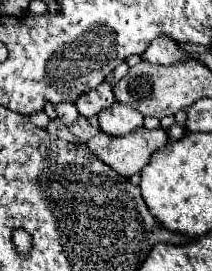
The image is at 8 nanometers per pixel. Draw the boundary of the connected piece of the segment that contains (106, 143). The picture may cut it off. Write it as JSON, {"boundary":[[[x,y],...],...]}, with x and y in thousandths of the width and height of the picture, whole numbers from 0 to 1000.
{"boundary":[[[660,469],[585,506],[462,491],[406,535],[481,601],[604,661],[613,646],[660,638],[670,616],[708,594],[717,565],[783,528],[792,498],[774,476],[708,483],[689,469]]]}

